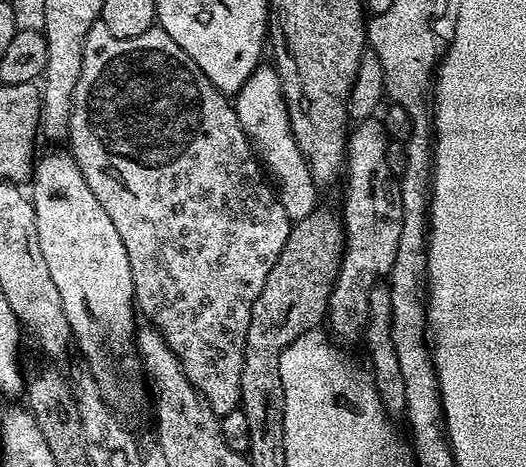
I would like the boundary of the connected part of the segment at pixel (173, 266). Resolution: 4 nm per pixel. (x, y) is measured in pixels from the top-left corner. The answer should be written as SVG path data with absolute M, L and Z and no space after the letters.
M100 22L91 27L89 38L85 38L85 58L81 62L81 78L77 78L77 90L73 98L66 139L68 141L71 140L71 148L69 147L70 155L74 156L75 161L79 163L79 169L83 171L85 182L89 182L89 190L93 190L93 194L97 194L97 202L101 202L101 206L105 206L105 211L109 214L111 221L113 221L113 226L117 226L117 234L121 234L121 242L125 242L125 254L129 254L129 270L133 270L135 303L138 311L142 315L144 312L151 319L148 320L150 327L155 328L162 334L163 340L169 346L169 350L173 350L173 354L178 358L180 364L183 365L183 373L187 375L189 382L196 388L205 403L215 412L216 417L222 418L229 415L230 412L236 411L239 408L239 399L241 398L243 351L245 350L245 342L247 341L249 318L253 314L253 302L257 302L257 298L261 294L261 286L265 286L265 278L269 278L269 270L273 270L273 262L277 262L277 254L281 254L281 246L285 246L285 242L291 233L293 222L285 214L285 206L281 206L276 189L269 183L264 169L261 167L255 153L252 152L245 130L241 130L241 122L237 122L234 103L224 93L219 92L217 86L213 86L213 82L209 82L209 78L205 78L201 66L197 66L197 62L193 62L193 58L189 58L189 54L185 54L185 50L181 50L181 46L177 46L177 42L173 42L173 38L169 38L169 34L165 34L163 28L158 26L150 28L149 30L145 30L145 34L137 34L137 38L117 38L113 34L109 34L109 26L105 26Z

